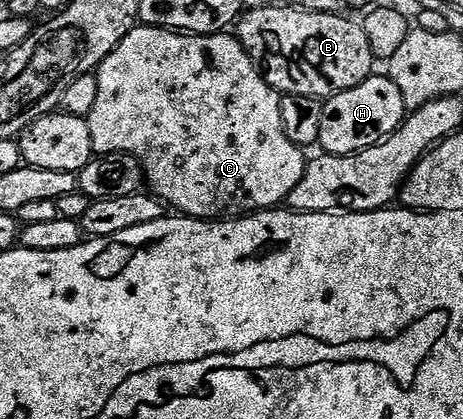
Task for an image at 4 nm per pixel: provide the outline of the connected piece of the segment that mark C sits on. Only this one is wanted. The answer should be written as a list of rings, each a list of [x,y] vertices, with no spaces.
[[[139,24],[134,27],[132,32],[128,32],[128,36],[124,36],[124,40],[120,40],[118,47],[103,60],[96,73],[98,75],[96,104],[88,119],[95,155],[134,155],[142,166],[145,181],[148,186],[149,184],[151,186],[149,189],[161,198],[167,207],[175,206],[178,209],[175,211],[203,220],[210,220],[215,216],[234,216],[239,212],[261,212],[285,203],[289,199],[292,188],[296,188],[296,184],[300,184],[306,171],[308,158],[307,155],[302,155],[305,154],[303,147],[292,144],[292,140],[288,140],[288,136],[284,136],[284,124],[280,120],[280,104],[283,95],[268,85],[258,65],[251,60],[237,37],[226,32],[220,34],[171,32],[161,30],[158,26]]]

